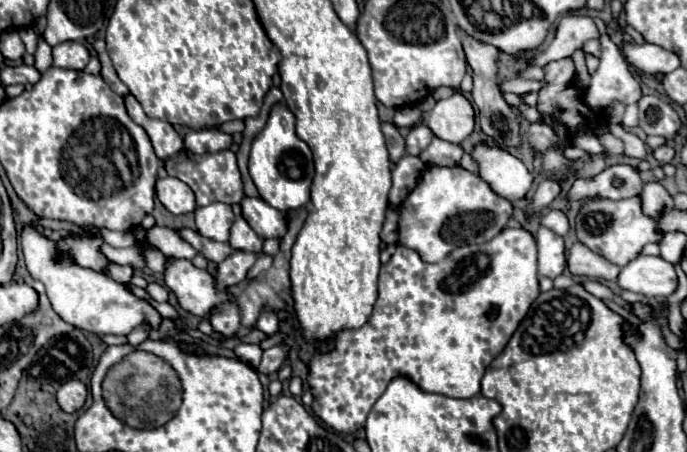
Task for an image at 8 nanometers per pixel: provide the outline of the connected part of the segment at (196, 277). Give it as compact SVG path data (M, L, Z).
M169 257L165 267L165 283L177 295L179 305L197 315L209 317L209 309L215 307L219 301L231 299L229 291L217 291L211 273L205 269L197 269L187 259Z

